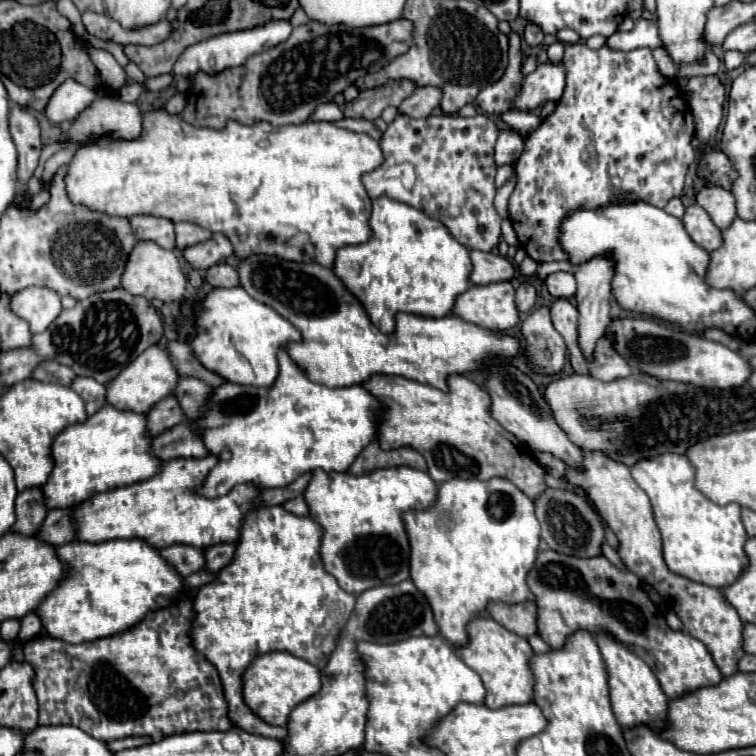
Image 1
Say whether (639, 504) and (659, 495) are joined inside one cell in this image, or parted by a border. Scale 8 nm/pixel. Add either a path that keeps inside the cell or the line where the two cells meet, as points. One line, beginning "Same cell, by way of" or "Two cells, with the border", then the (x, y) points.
Two cells, with the border (630, 468), (634, 481), (650, 498), (654, 519), (661, 533), (664, 561), (668, 569), (677, 575)

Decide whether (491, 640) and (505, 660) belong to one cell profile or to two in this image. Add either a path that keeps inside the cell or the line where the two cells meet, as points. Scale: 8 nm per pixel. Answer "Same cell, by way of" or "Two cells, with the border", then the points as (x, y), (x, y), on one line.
Same cell, by way of (503, 658)

